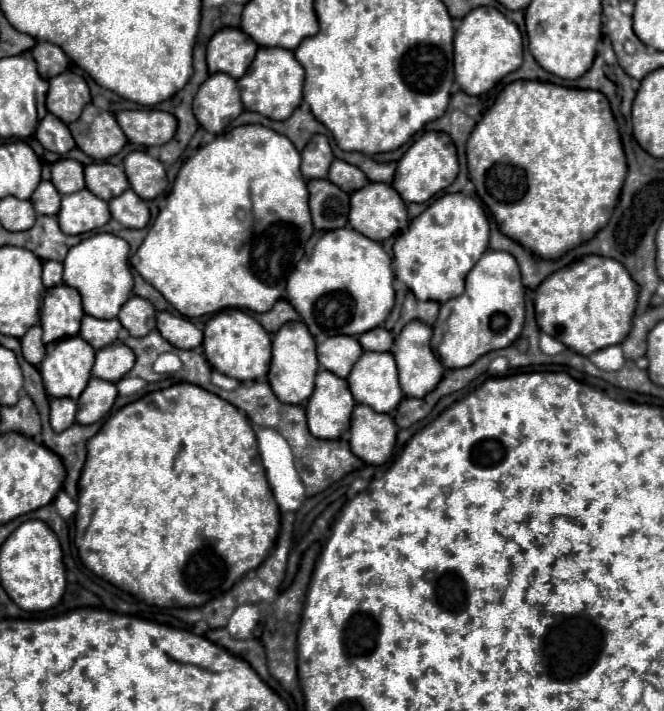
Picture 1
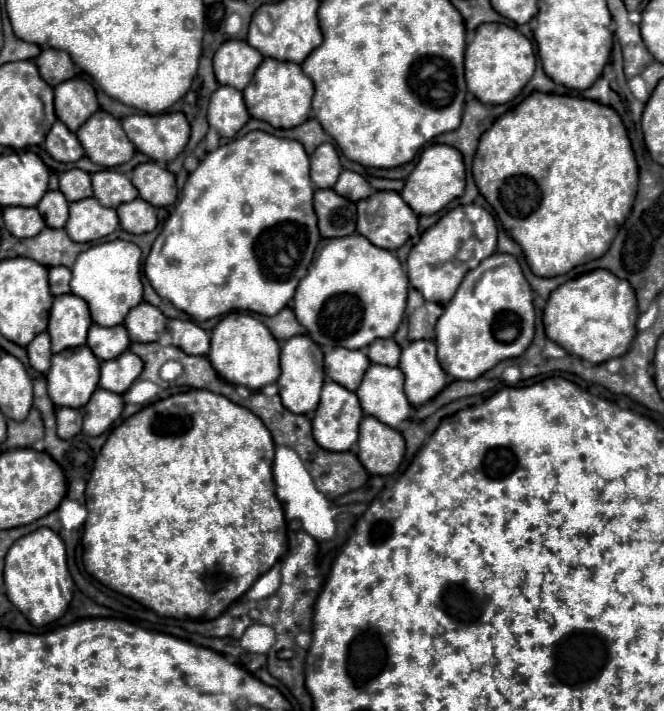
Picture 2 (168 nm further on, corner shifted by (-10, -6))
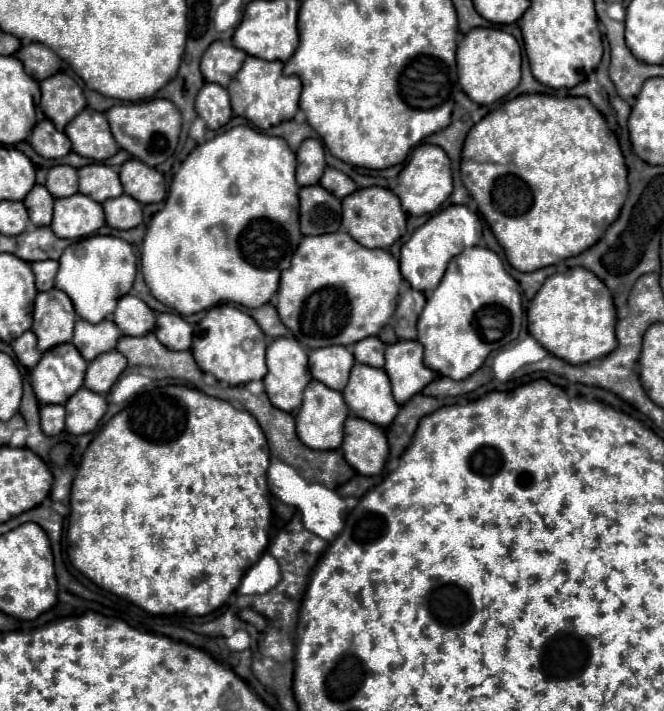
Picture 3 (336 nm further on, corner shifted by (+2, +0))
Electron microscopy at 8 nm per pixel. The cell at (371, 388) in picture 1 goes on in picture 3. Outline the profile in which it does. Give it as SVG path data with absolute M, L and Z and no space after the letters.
M356 364L352 368L342 394L354 416L376 422L380 428L386 428L400 408L392 398L388 374L384 374L382 368L368 364Z

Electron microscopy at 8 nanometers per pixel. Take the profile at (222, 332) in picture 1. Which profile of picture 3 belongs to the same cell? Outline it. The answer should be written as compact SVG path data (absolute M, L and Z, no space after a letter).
M230 304L214 306L206 316L194 326L192 354L202 372L214 374L220 382L230 386L240 386L252 380L262 380L266 376L266 336L260 326L240 308Z

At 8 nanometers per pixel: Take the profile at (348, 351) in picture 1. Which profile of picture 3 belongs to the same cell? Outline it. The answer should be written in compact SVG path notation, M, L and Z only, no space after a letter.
M326 346L310 352L310 374L334 390L344 390L354 356L346 346Z

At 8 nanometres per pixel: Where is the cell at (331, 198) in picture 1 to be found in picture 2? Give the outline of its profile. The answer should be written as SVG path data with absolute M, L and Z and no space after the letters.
M334 190L314 192L314 210L322 238L350 236L356 230L356 204Z

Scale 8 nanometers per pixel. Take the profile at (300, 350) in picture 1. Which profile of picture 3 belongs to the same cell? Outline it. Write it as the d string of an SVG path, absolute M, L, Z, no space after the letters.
M274 338L268 344L266 350L266 364L268 364L268 374L264 376L264 386L266 386L266 394L270 398L270 402L284 410L284 412L292 412L298 410L302 404L302 392L306 388L306 384L312 380L310 370L308 370L308 354L306 350L300 346L300 342L296 342L296 338Z

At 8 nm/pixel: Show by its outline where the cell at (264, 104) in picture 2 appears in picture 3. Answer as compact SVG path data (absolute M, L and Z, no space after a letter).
M248 56L244 60L244 66L228 86L234 114L248 118L252 124L256 124L262 130L276 126L284 120L292 120L298 110L302 82L298 76L286 76L282 68L284 68L282 62L268 62L256 56Z

